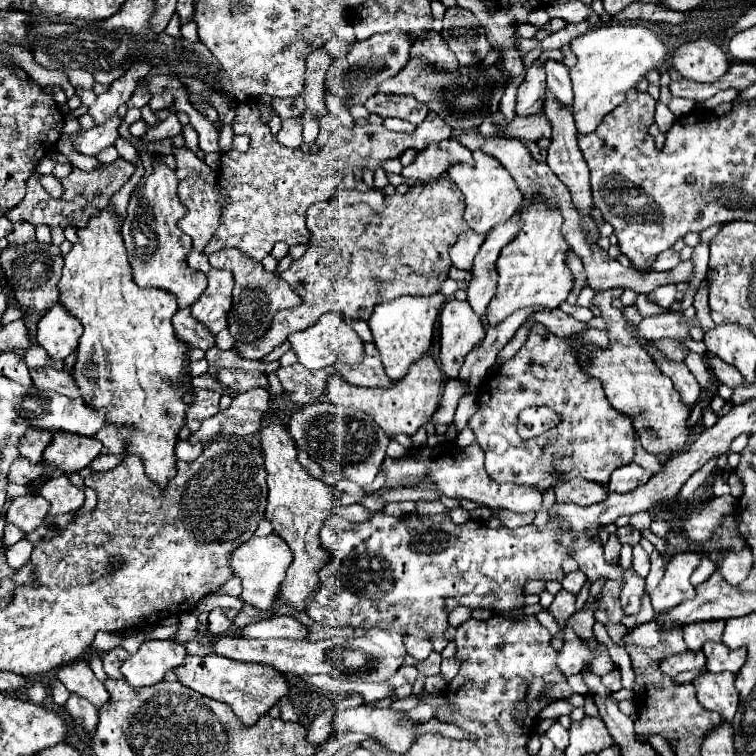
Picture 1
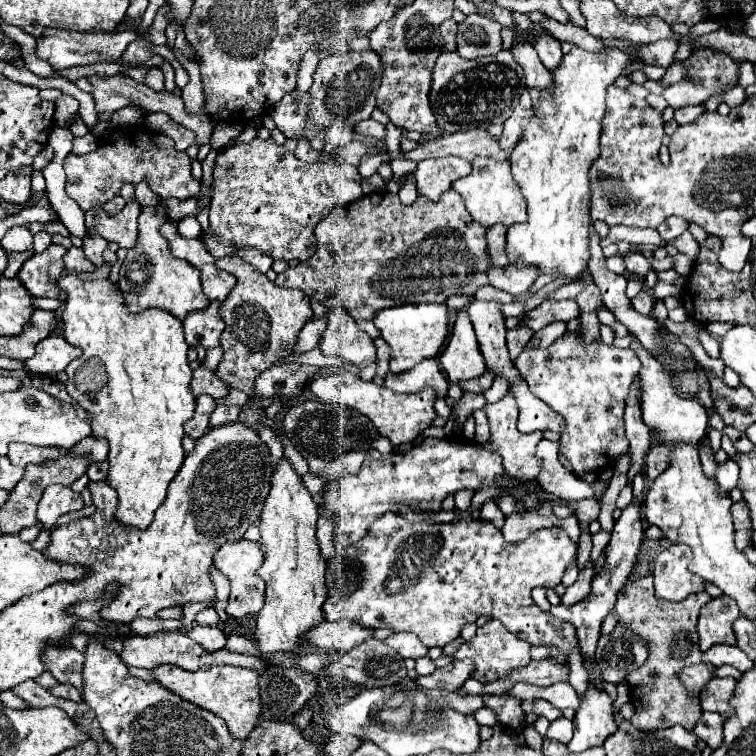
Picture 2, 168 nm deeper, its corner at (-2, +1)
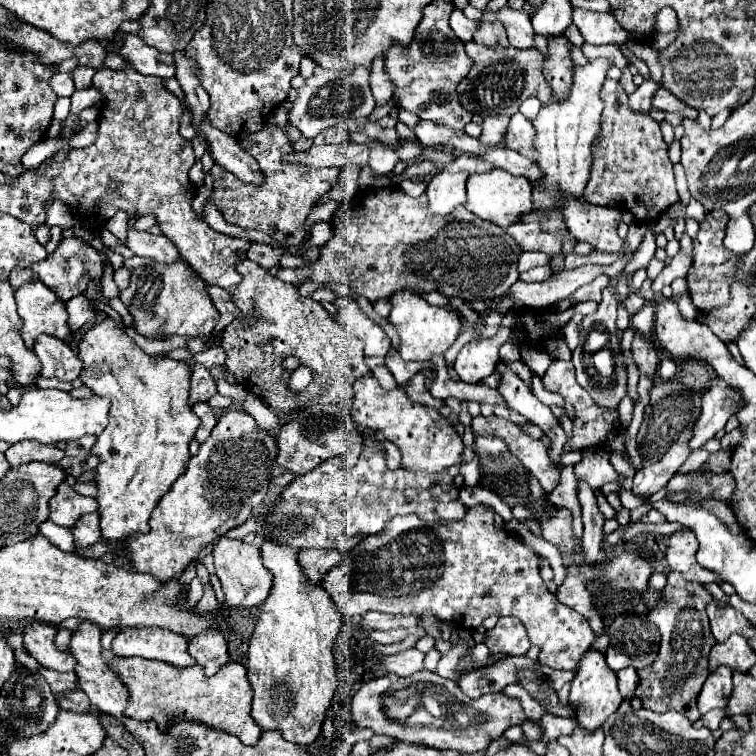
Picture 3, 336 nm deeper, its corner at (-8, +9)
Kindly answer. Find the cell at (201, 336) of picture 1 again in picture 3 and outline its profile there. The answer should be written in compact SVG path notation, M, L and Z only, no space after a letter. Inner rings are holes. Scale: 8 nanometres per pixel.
M209 286L209 288L207 288L207 292L209 292L209 296L211 296L211 300L213 300L215 308L217 308L217 310L219 310L219 314L221 314L221 318L219 318L219 322L217 322L217 328L213 328L213 338L215 338L215 336L217 336L217 334L221 334L221 332L223 332L223 328L233 320L233 316L237 316L237 306L233 304L233 300L231 300L229 292L227 292L227 290L223 290L223 288Z

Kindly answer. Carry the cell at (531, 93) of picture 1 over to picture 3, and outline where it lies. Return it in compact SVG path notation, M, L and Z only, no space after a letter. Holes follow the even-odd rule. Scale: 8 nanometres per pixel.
M520 112L513 115L507 134L505 134L505 144L507 148L519 152L521 156L529 156L533 160L533 146L531 140L535 136L535 128L531 122Z

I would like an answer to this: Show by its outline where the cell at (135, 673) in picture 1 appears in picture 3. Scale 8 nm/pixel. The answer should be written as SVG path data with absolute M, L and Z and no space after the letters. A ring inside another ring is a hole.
M125 628L121 630L113 644L111 650L121 656L141 656L141 658L153 658L153 660L163 660L173 666L193 666L195 660L187 652L189 642L185 636L179 632L167 630L167 628Z

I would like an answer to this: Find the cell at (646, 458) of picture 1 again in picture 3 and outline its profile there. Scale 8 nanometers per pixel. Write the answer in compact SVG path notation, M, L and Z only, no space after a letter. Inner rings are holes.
M635 336L633 346L631 346L631 354L633 354L639 374L645 374L653 380L657 374L657 362L659 362L657 352L653 350L653 342L643 336Z

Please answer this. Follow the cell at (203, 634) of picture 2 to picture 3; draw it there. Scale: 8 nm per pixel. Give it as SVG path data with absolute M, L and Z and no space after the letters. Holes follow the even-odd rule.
M217 628L197 634L189 642L189 654L197 658L197 664L205 668L207 676L213 676L223 664L229 662L227 640Z

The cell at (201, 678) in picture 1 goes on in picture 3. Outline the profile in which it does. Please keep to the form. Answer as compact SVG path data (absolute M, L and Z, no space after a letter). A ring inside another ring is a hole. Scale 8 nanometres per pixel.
M119 658L113 660L109 666L119 674L131 694L131 704L125 708L125 716L129 718L153 718L159 728L165 728L175 716L185 716L189 720L197 720L213 728L231 732L239 736L239 740L247 746L257 744L261 736L261 728L253 724L251 716L251 692L247 682L247 670L239 662L227 662L219 668L215 676L205 676L199 664L189 668L177 668L173 664L145 658Z

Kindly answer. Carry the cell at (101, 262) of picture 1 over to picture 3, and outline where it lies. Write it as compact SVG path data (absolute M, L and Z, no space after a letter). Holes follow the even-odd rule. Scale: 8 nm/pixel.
M105 316L99 324L89 328L77 348L77 354L83 362L81 380L95 394L103 396L111 402L109 424L101 436L97 436L93 454L99 454L101 462L97 466L95 482L99 486L97 502L101 514L101 538L103 540L119 540L135 532L149 530L149 516L157 502L169 492L173 482L185 472L185 464L189 456L189 442L195 436L199 426L199 418L191 410L189 404L189 378L191 370L185 362L153 356L143 352L133 338L127 336L127 326L123 322L115 322L111 316Z

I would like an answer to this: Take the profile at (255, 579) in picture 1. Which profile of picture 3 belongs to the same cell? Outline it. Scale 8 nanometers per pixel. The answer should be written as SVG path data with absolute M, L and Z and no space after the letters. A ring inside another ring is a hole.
M221 538L213 550L215 556L215 568L217 568L217 576L223 584L225 590L225 602L227 606L233 608L253 608L259 606L271 590L271 582L273 582L273 574L263 566L261 560L261 550L255 544L247 544L243 540L231 540L231 538Z

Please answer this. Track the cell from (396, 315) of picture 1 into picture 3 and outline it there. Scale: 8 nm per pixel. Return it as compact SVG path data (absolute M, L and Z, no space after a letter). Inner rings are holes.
M409 290L395 292L391 296L389 320L399 334L399 340L401 340L399 354L403 360L425 362L433 354L445 354L445 350L455 342L455 338L459 336L459 330L461 330L461 320L455 310L431 306L423 296L413 294Z

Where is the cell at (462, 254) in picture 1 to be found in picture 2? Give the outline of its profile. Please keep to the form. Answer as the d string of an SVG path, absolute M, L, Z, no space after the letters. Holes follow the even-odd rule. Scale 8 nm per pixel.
M495 224L493 228L487 230L487 244L489 244L489 256L493 260L495 266L507 266L509 258L505 252L505 236L507 236L507 228L503 224Z

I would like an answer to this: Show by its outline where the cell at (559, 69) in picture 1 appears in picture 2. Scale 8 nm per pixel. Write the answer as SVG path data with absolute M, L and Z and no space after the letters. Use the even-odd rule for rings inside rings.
M539 32L535 36L533 46L535 46L535 50L537 50L537 54L539 54L539 58L541 58L541 62L545 64L547 70L555 70L559 66L559 60L563 58L563 54L561 54L561 42L559 40L555 40L547 32Z

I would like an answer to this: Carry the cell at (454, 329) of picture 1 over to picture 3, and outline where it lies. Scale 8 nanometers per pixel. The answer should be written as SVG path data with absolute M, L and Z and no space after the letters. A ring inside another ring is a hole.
M499 330L491 340L471 340L461 348L455 360L455 372L467 384L479 384L485 376L495 372L499 348L507 342L509 330Z

